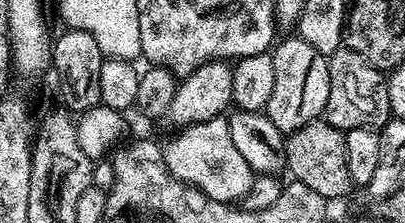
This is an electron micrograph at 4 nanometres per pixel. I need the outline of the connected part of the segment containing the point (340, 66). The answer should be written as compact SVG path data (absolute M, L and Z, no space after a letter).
M342 48L328 55L329 95L325 105L324 121L330 122L337 130L351 128L380 128L389 123L389 84L386 75L376 70L359 52Z

